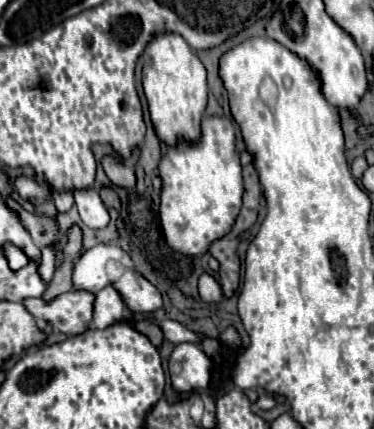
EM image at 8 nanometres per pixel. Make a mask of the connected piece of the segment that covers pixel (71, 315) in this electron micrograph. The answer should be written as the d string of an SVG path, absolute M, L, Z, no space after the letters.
M71 290L71 302L49 304L49 308L39 298L23 300L23 306L31 312L33 318L51 322L51 326L63 334L81 334L87 330L93 320L93 304L95 294L87 290Z

